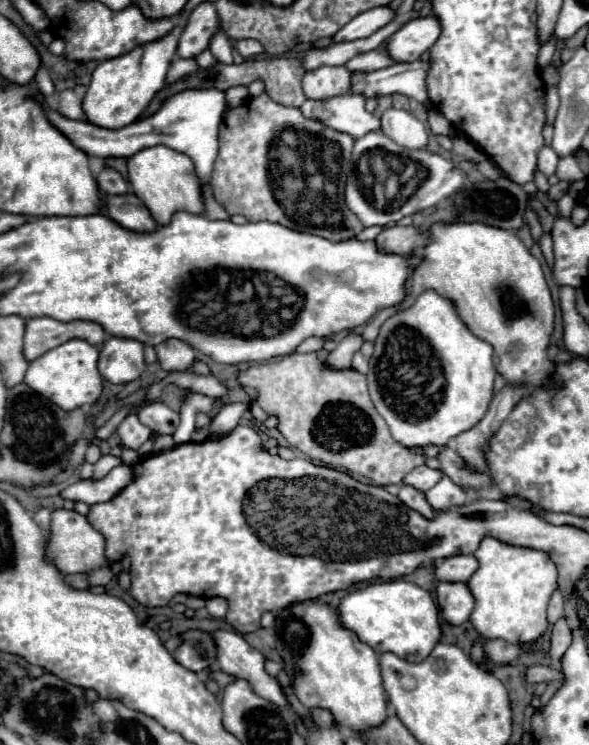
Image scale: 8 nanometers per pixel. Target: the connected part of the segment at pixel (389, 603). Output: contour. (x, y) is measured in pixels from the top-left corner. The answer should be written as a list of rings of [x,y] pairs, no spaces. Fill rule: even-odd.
[[[393,579],[381,583],[369,583],[357,591],[347,593],[339,605],[339,623],[353,631],[363,643],[371,645],[377,653],[391,651],[407,661],[423,661],[441,637],[439,627],[439,611],[429,595],[429,591],[421,589],[415,583]]]

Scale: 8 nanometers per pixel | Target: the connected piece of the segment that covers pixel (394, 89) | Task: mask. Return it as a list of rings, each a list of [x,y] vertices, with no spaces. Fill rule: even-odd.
[[[427,61],[395,63],[379,71],[355,71],[351,79],[351,93],[363,95],[365,99],[377,99],[381,95],[401,93],[419,103],[427,105],[429,95],[425,89],[425,73],[429,69]]]

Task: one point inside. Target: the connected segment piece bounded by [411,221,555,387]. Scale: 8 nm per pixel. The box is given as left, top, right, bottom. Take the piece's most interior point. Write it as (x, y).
(498, 286)

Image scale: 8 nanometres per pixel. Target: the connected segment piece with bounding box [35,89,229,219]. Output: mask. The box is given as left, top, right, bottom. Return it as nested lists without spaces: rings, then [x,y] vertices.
[[[203,89],[203,91],[177,93],[177,97],[171,97],[169,101],[165,101],[165,105],[161,105],[161,109],[153,117],[147,117],[145,121],[135,121],[135,123],[121,127],[121,129],[103,129],[103,127],[97,127],[93,123],[87,123],[87,121],[69,121],[67,117],[61,117],[61,113],[47,109],[41,93],[37,93],[35,97],[43,103],[49,121],[57,129],[61,129],[61,133],[65,133],[65,137],[69,137],[69,141],[73,141],[73,145],[77,145],[87,155],[97,155],[103,159],[107,159],[107,157],[131,157],[133,153],[145,149],[145,147],[153,147],[153,145],[167,145],[171,149],[177,149],[177,151],[189,155],[193,165],[195,165],[195,173],[201,181],[205,217],[229,219],[229,213],[215,201],[211,185],[209,185],[211,173],[213,173],[213,163],[215,163],[217,151],[219,151],[217,131],[219,131],[223,113],[225,113],[225,93],[223,91]]]

